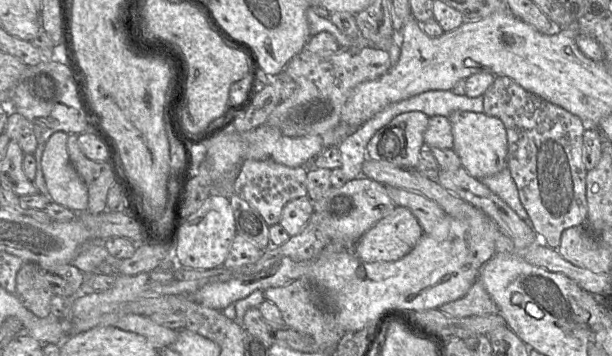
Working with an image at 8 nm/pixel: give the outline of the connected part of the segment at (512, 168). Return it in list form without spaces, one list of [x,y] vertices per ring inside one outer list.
[[[495,76],[482,98],[483,113],[500,119],[505,126],[508,141],[507,168],[517,186],[530,225],[545,245],[557,250],[564,230],[586,226],[587,223],[587,169],[582,159],[582,147],[584,131],[592,126],[567,110],[528,92],[506,76]]]

